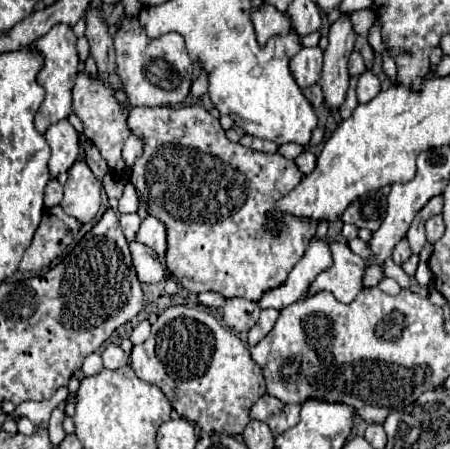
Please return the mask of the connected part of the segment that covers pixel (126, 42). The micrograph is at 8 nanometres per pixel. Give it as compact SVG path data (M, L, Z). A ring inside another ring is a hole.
M125 17L115 33L115 51L117 75L121 79L121 91L127 95L129 107L177 105L189 95L193 67L185 49L185 41L179 33L165 33L157 39L149 39L137 17Z

